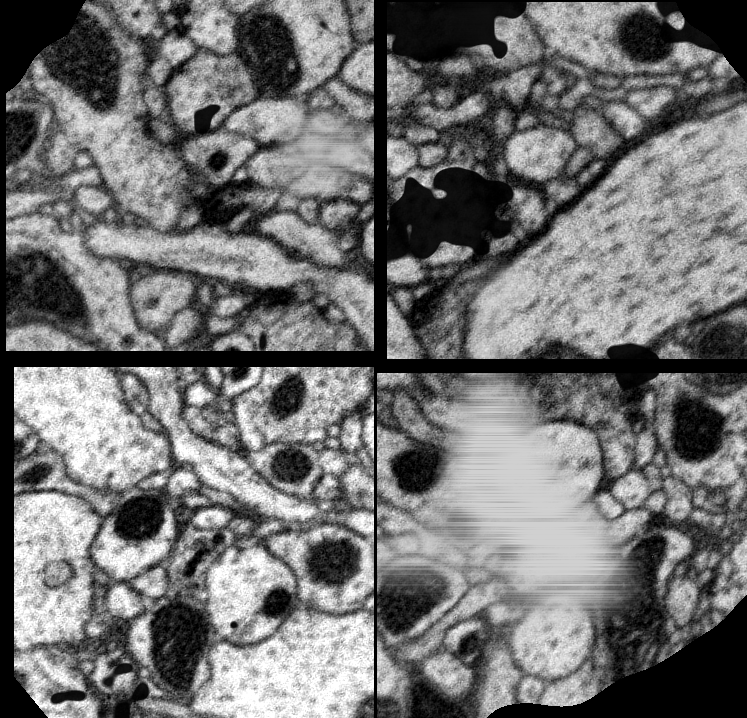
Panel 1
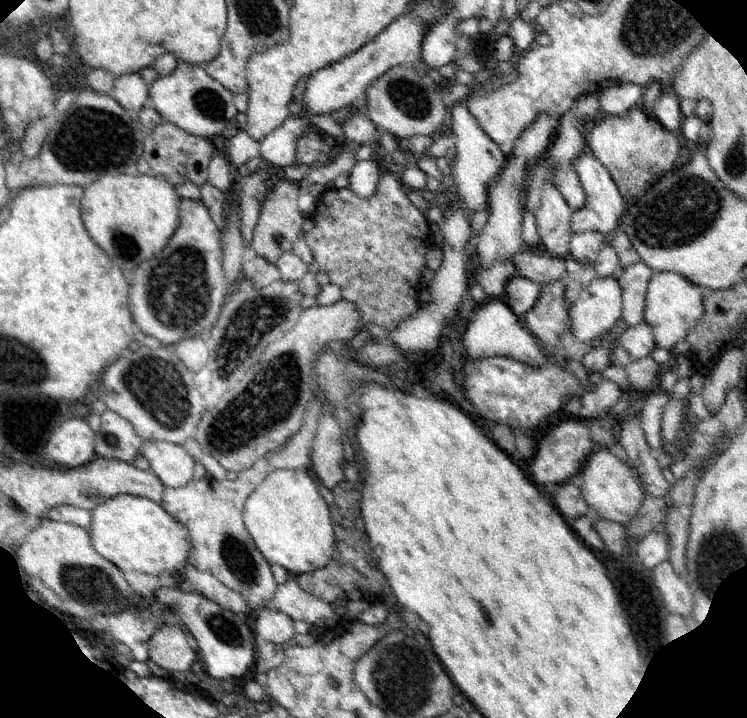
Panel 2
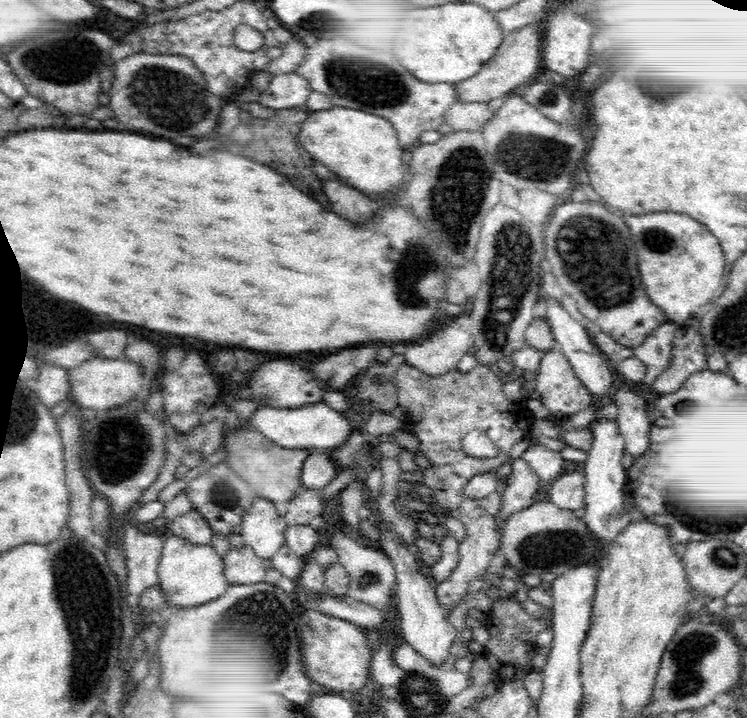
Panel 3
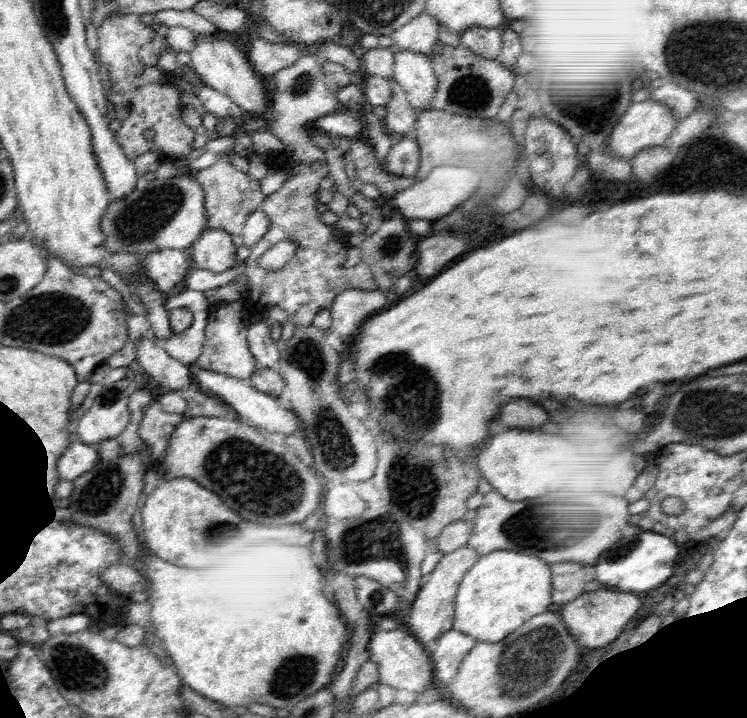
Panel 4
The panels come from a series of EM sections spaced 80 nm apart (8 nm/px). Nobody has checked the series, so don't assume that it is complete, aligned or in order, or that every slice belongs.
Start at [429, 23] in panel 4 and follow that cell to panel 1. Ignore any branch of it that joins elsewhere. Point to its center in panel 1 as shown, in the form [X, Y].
[357, 107]

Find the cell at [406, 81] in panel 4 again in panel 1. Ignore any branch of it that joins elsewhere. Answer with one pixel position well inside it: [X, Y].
[396, 156]

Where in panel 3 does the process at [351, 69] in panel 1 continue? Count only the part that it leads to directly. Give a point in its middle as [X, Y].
[191, 575]

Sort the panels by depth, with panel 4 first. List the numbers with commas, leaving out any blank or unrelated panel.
4, 3, 2, 1

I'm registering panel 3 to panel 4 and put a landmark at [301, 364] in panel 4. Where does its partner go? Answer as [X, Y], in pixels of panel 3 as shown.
[503, 343]

